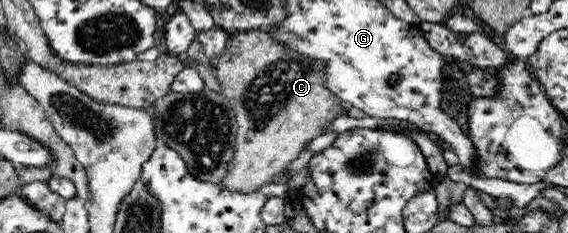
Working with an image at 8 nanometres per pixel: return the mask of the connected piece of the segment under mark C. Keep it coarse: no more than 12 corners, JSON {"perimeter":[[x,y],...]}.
{"perimeter":[[264,30],[214,62],[237,141],[221,186],[254,191],[349,106],[326,63]]}

